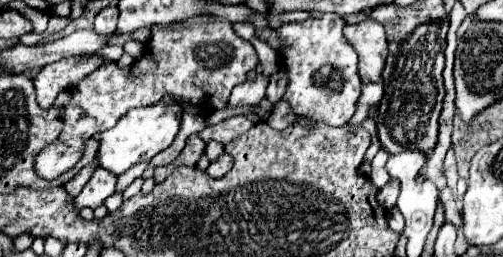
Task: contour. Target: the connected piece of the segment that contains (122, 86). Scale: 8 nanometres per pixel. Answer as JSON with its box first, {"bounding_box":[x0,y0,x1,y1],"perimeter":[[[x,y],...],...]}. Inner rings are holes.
{"bounding_box":[38,19,258,179],"perimeter":[[[216,19],[214,23],[202,25],[186,21],[186,29],[174,25],[174,31],[168,27],[156,27],[140,61],[124,69],[108,61],[72,87],[74,97],[66,105],[64,113],[66,127],[60,139],[38,155],[38,175],[44,179],[62,175],[82,157],[84,141],[88,137],[114,127],[128,109],[156,103],[162,95],[174,95],[178,97],[178,103],[192,101],[202,109],[222,109],[230,97],[230,91],[244,83],[246,73],[256,67],[258,55],[254,47],[246,39],[238,37],[232,29],[232,23],[226,19]]]}

